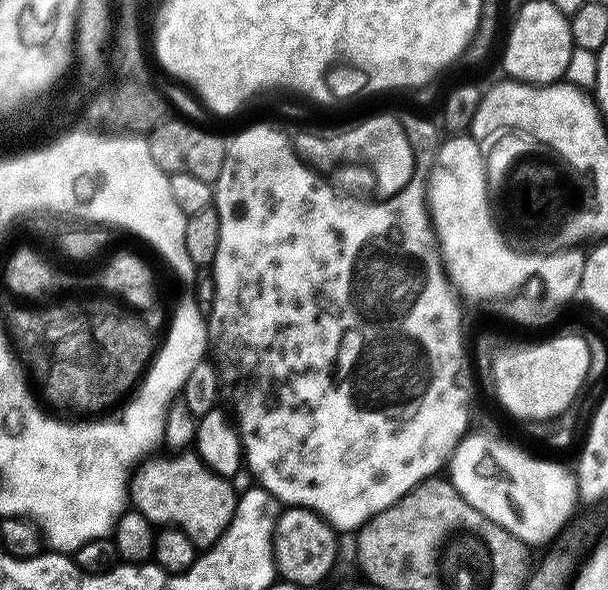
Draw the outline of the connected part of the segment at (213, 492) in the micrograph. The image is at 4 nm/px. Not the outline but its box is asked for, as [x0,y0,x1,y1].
[131,450,237,550]

